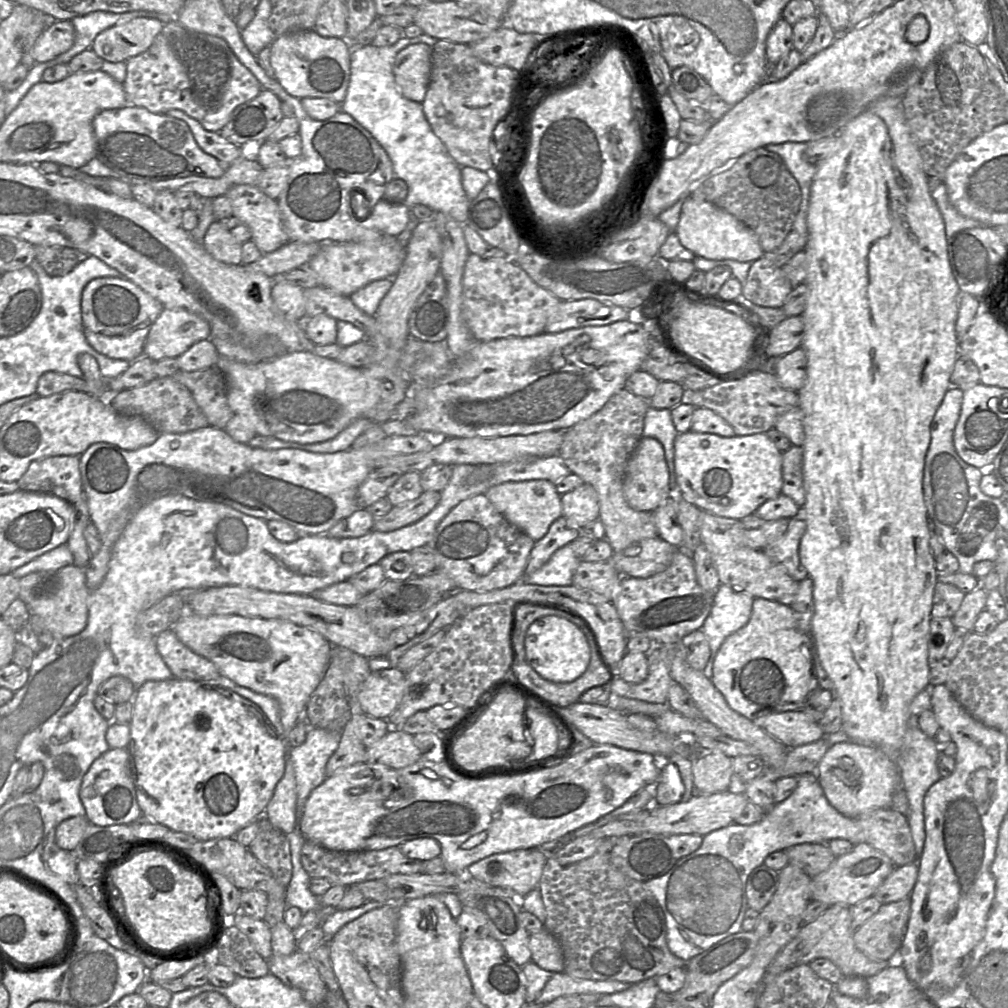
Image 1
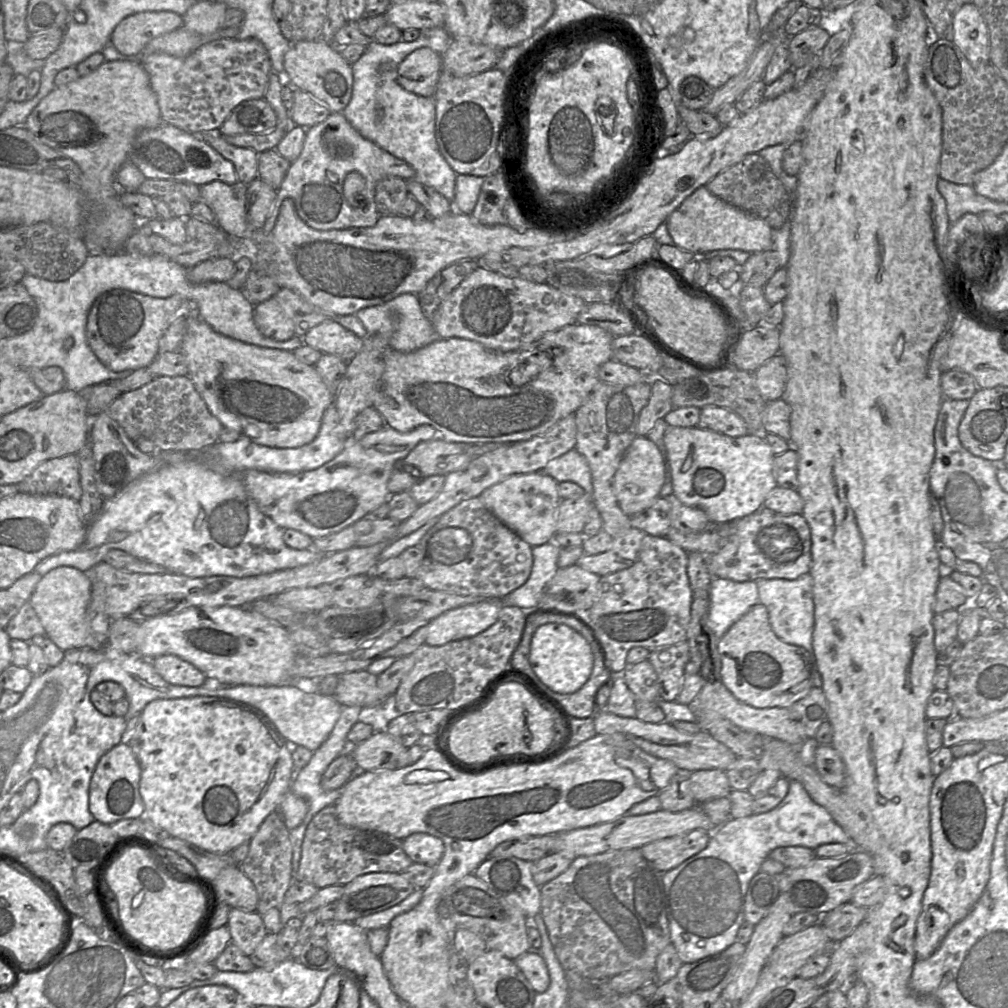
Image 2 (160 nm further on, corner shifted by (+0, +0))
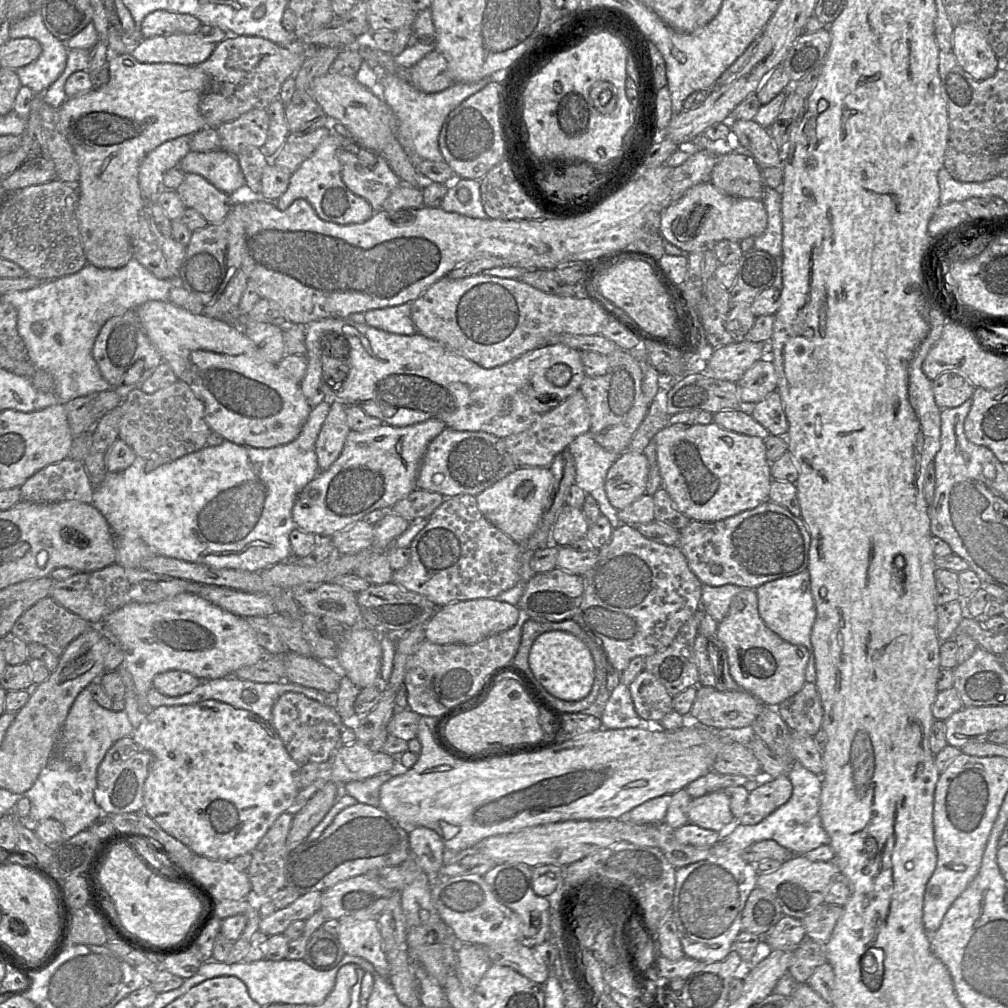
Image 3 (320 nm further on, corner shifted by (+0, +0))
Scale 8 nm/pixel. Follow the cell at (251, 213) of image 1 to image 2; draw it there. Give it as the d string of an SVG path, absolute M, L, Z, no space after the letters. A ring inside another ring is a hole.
M212 181L200 186L200 200L213 210L216 224L241 239L253 239L261 232L253 231L247 220L247 188L248 185L240 181L232 185Z

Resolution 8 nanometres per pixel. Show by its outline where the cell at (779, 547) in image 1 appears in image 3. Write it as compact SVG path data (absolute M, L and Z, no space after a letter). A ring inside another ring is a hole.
M767 500L756 508L720 521L690 521L680 530L676 546L702 585L732 584L755 589L766 582L807 570L810 542L809 530L800 516Z

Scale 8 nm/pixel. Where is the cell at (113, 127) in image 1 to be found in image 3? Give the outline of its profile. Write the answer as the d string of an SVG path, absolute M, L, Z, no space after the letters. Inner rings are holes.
M224 150L190 151L177 167L185 174L201 175L228 195L245 185L245 178L236 156Z

